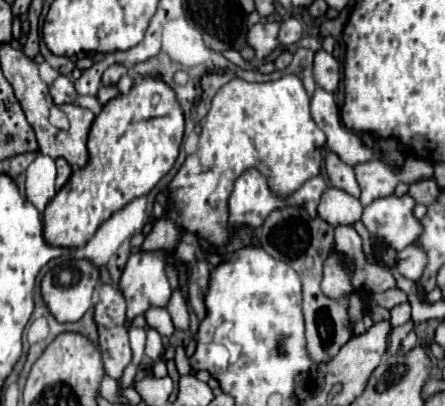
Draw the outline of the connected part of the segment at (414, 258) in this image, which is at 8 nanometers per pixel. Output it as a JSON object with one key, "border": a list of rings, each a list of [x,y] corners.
{"border":[[[410,244],[410,246],[404,248],[402,252],[398,252],[398,260],[400,260],[400,262],[398,262],[398,268],[396,268],[396,270],[398,270],[402,276],[406,276],[406,278],[418,282],[420,276],[422,276],[422,272],[424,272],[424,268],[426,268],[428,256],[426,256],[426,252],[424,252],[420,246]]]}

